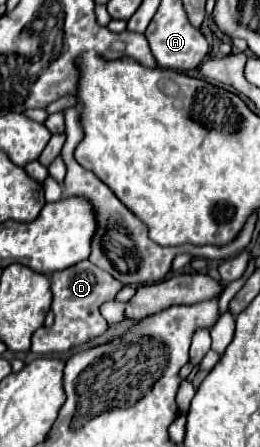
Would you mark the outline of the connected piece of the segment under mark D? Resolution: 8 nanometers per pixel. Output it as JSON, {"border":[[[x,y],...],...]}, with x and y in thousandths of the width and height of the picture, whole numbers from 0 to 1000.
{"border":[[[308,584],[277,597],[254,597],[200,620],[200,696],[208,696],[208,727],[169,740],[138,740],[123,749],[123,790],[138,794],[192,794],[192,790],[262,790],[285,776],[308,776],[392,745],[408,745],[415,723],[385,705],[385,682],[438,669],[462,647],[477,642],[454,624],[438,624],[400,602],[377,602],[346,584]]]}

